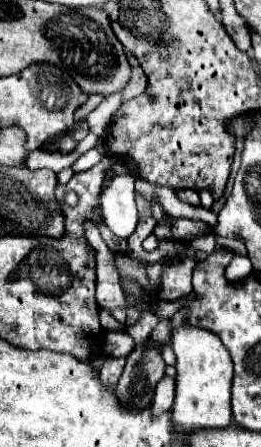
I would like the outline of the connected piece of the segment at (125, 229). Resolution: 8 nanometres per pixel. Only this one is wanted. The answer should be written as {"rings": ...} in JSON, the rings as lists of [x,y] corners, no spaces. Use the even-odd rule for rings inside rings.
{"rings":[[[117,175],[117,183],[109,181],[101,193],[101,207],[109,229],[117,237],[125,237],[125,239],[135,233],[141,217],[135,205],[133,183],[135,183],[133,175]]]}

